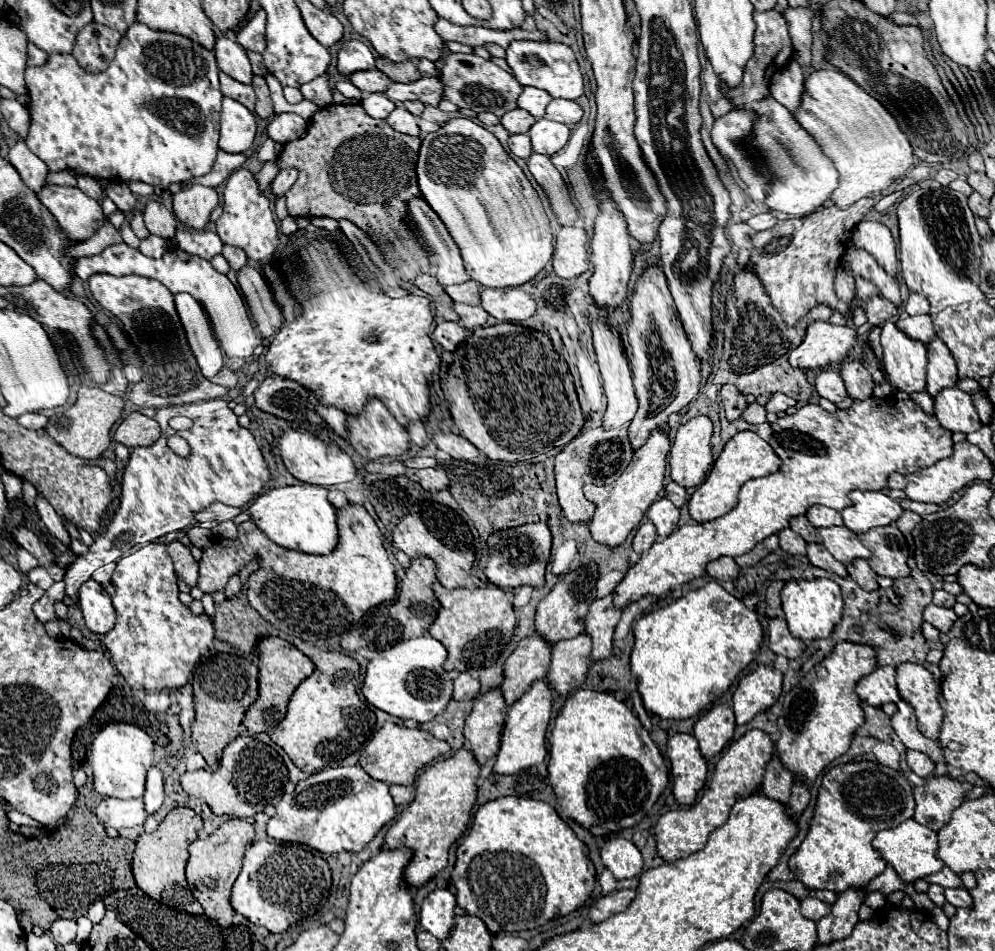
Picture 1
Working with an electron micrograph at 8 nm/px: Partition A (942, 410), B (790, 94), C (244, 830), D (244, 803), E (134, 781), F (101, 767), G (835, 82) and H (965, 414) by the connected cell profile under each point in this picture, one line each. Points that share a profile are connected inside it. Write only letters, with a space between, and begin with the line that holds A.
A H
B
C
D
E F
G

